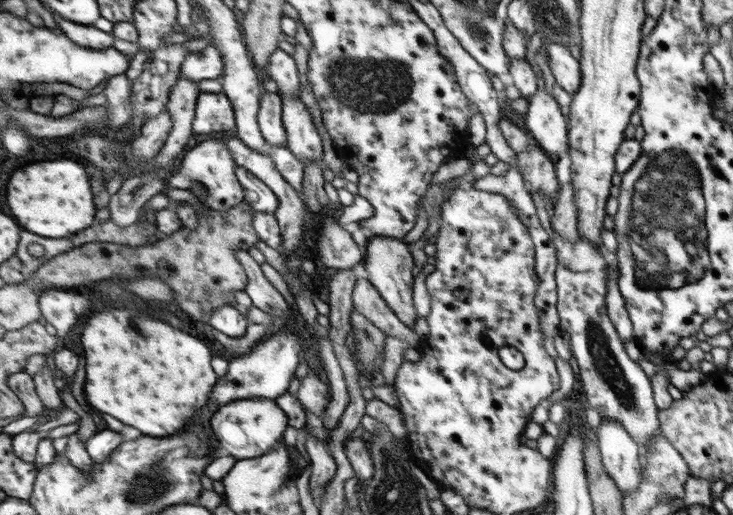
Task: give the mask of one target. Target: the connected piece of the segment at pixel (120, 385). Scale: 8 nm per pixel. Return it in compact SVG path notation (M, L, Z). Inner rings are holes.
M113 308L87 318L83 336L83 348L87 352L87 402L105 414L119 418L121 422L139 428L149 436L171 436L179 432L189 418L207 402L215 374L209 366L211 354L203 342L195 336L185 334L171 324L149 318L137 308Z

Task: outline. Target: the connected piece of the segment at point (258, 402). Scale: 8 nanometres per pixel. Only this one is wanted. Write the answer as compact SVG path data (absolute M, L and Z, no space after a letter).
M273 399L234 400L221 406L209 420L215 438L219 440L217 456L233 456L237 460L253 458L271 451L282 439L288 418Z

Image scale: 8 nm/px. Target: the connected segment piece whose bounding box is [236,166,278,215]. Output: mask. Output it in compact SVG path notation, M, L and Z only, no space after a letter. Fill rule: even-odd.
M236 166L236 176L240 185L244 187L245 203L249 204L255 212L273 215L278 201L269 188L241 166Z

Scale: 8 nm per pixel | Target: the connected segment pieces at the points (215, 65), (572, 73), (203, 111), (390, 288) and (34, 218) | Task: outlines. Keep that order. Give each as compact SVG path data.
M210 40L201 52L187 55L180 68L184 76L197 82L199 80L219 80L222 70L220 54Z
M561 44L546 46L547 61L554 81L567 93L575 94L579 86L580 64L567 52L567 47Z
M200 93L196 104L195 133L228 132L235 128L231 102L222 93Z
M374 235L365 245L362 266L364 267L362 276L375 288L391 312L405 326L413 329L413 322L417 316L414 306L411 306L411 284L413 284L411 268L413 264L411 264L411 254L407 252L405 244L396 238Z
M55 160L31 164L17 170L9 182L7 192L13 216L25 230L47 238L65 238L85 230L95 220L95 200L87 170L73 160Z

